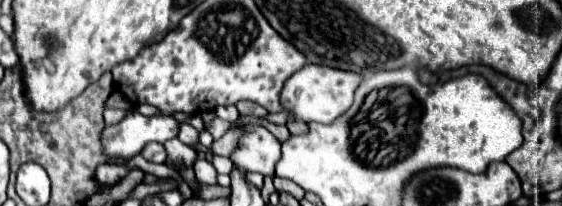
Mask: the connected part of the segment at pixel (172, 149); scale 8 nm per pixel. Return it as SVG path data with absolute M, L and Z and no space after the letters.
M172 138L164 144L166 152L168 152L168 160L174 162L174 164L186 164L186 166L192 166L194 160L196 160L196 150L192 146L186 146L182 144L178 138Z

